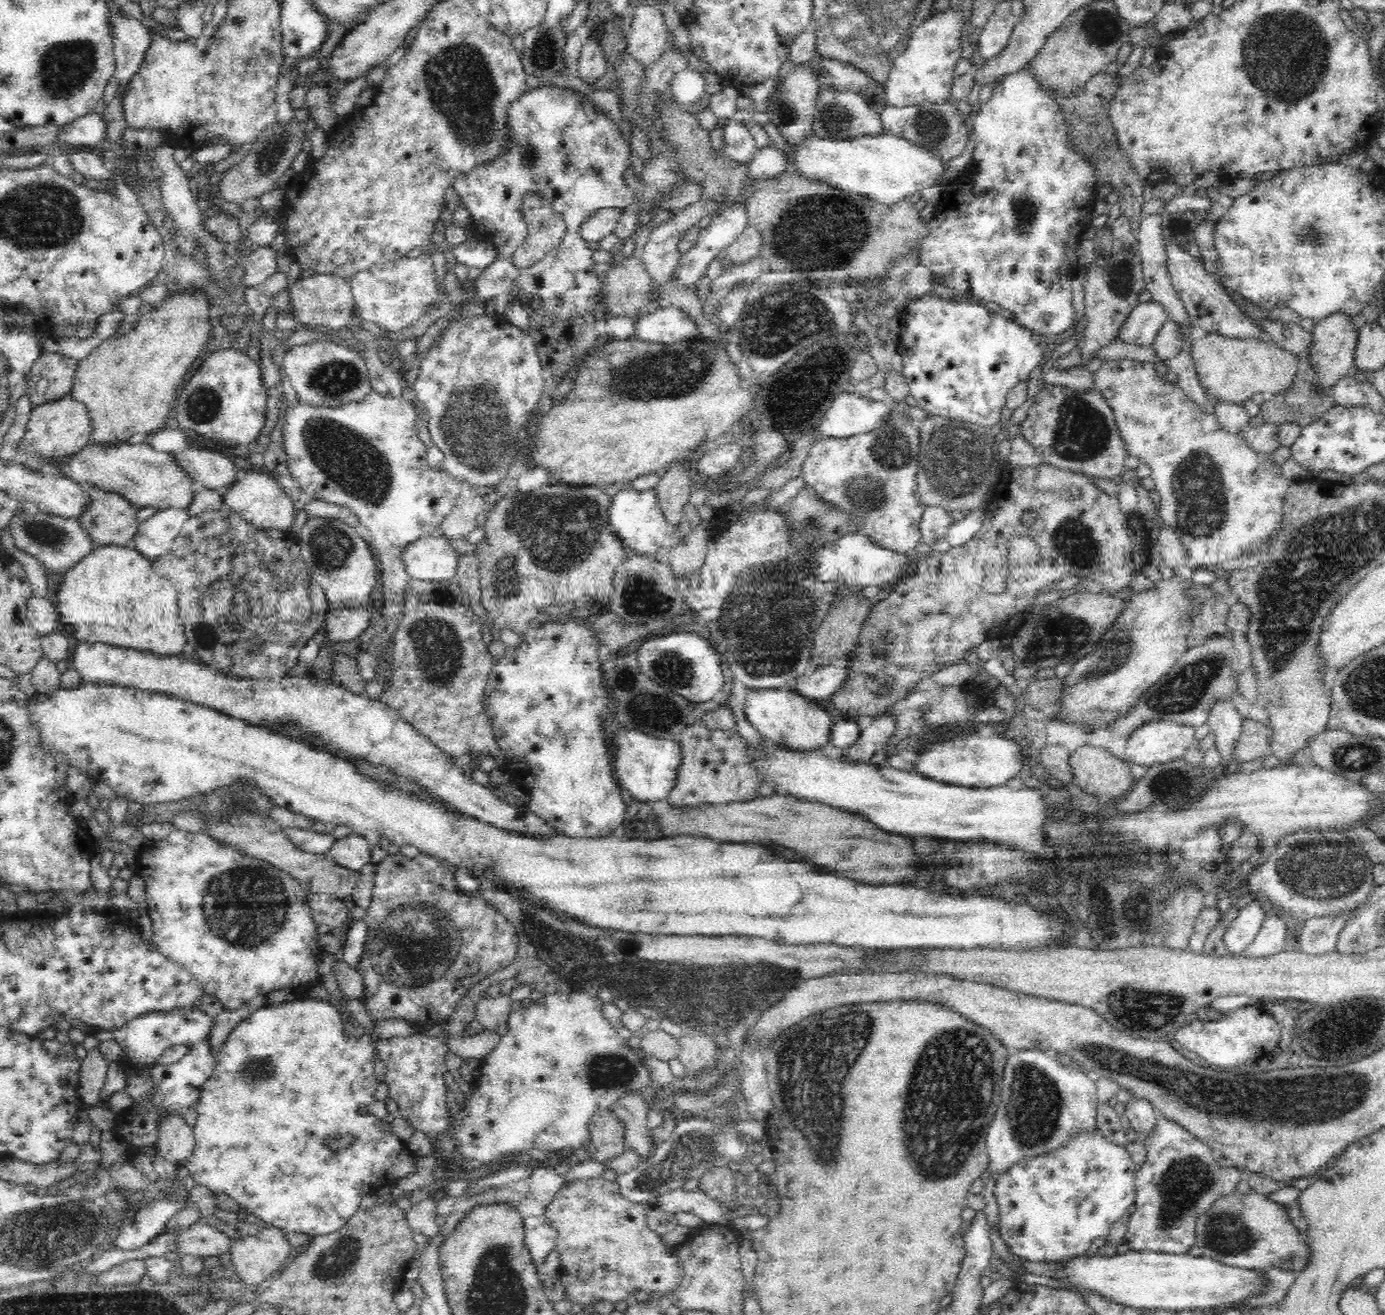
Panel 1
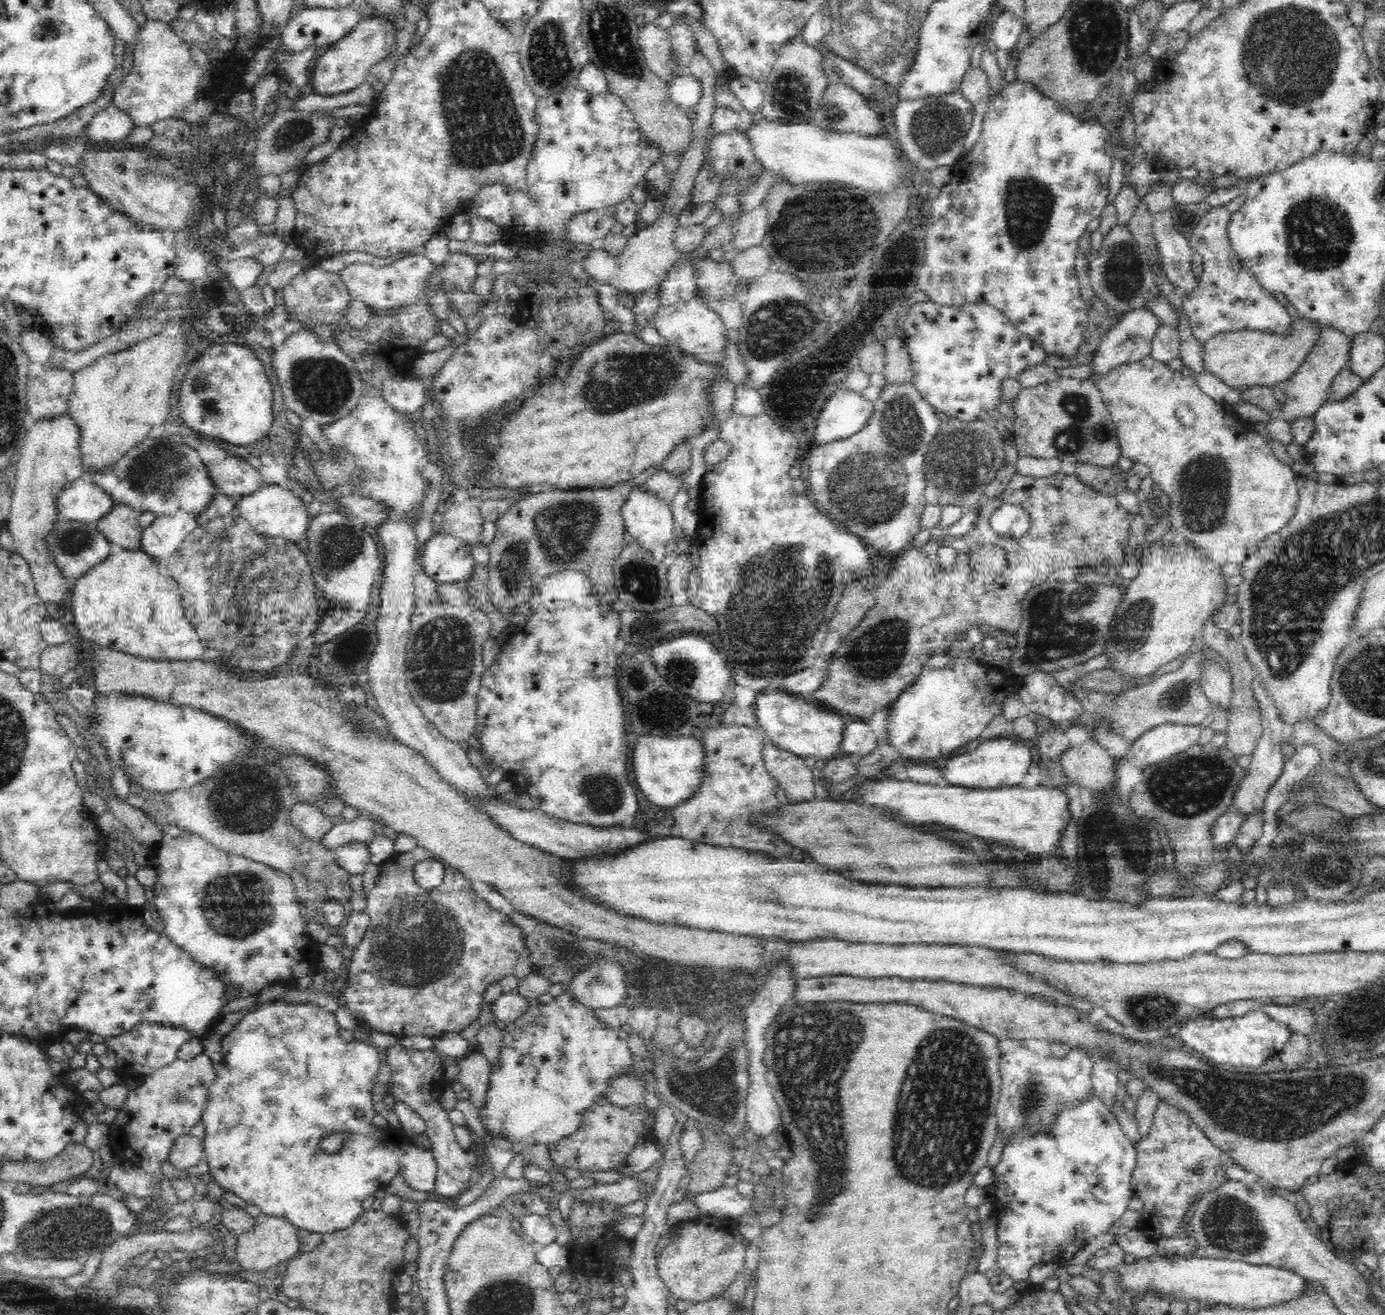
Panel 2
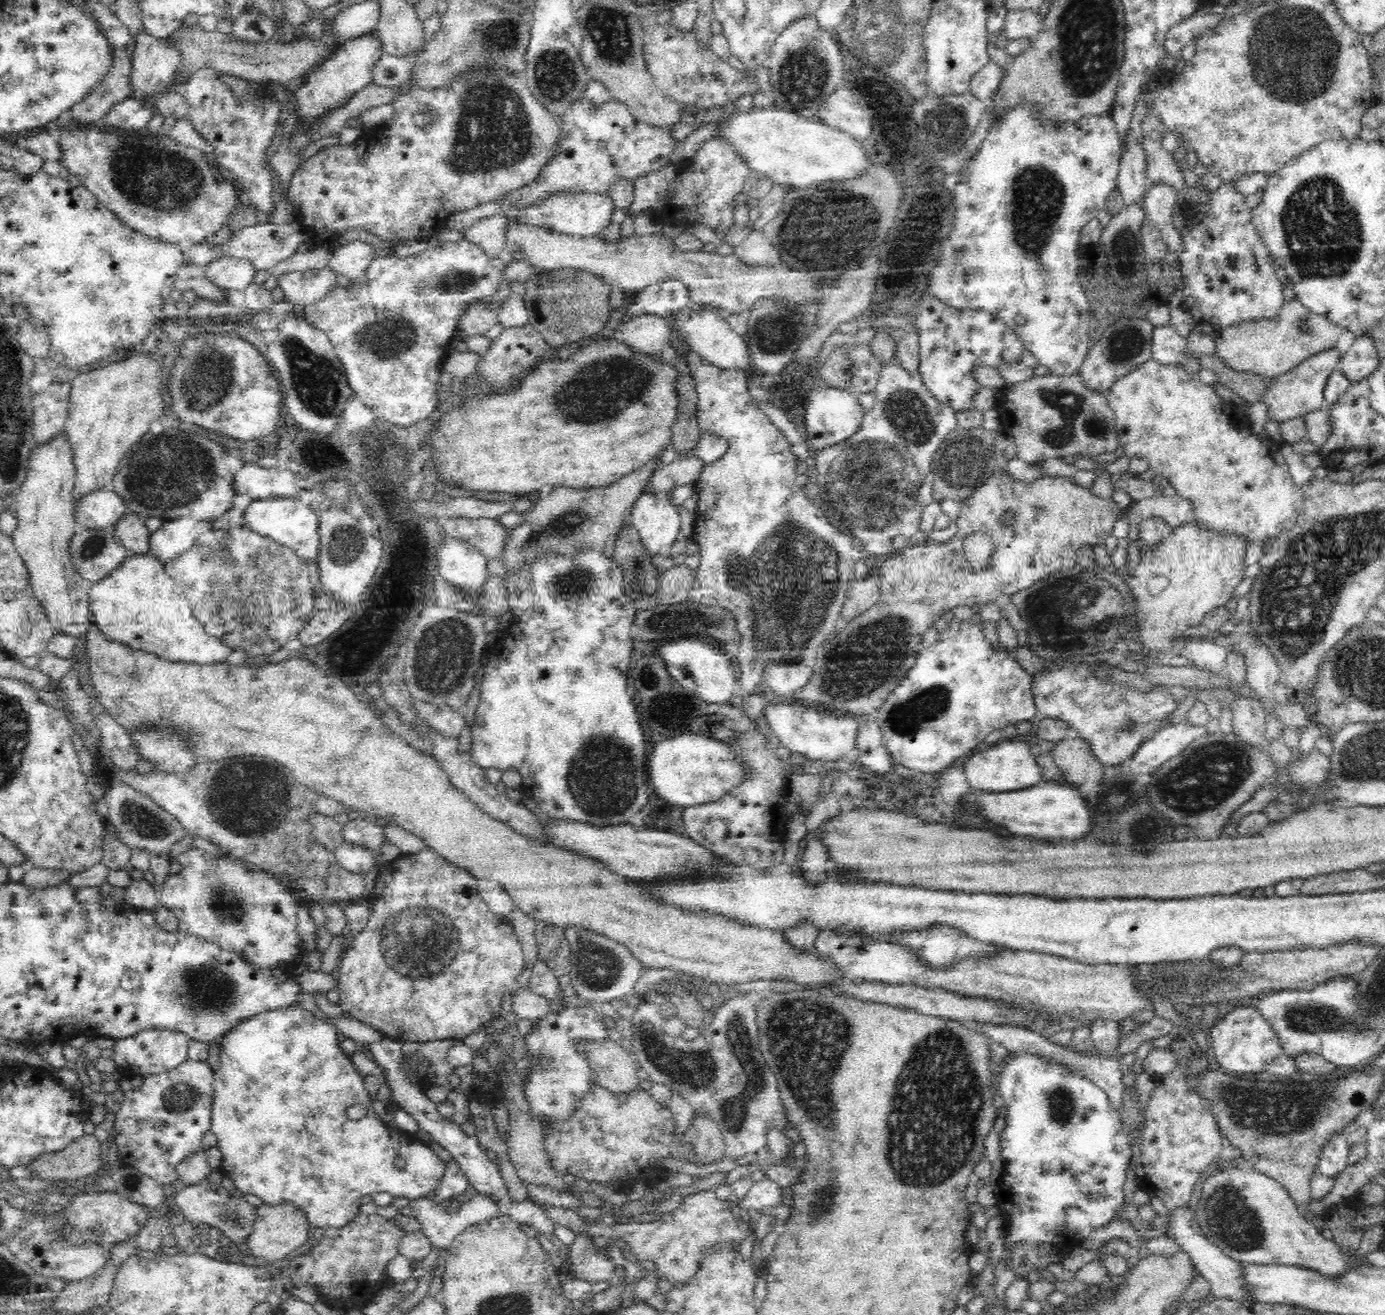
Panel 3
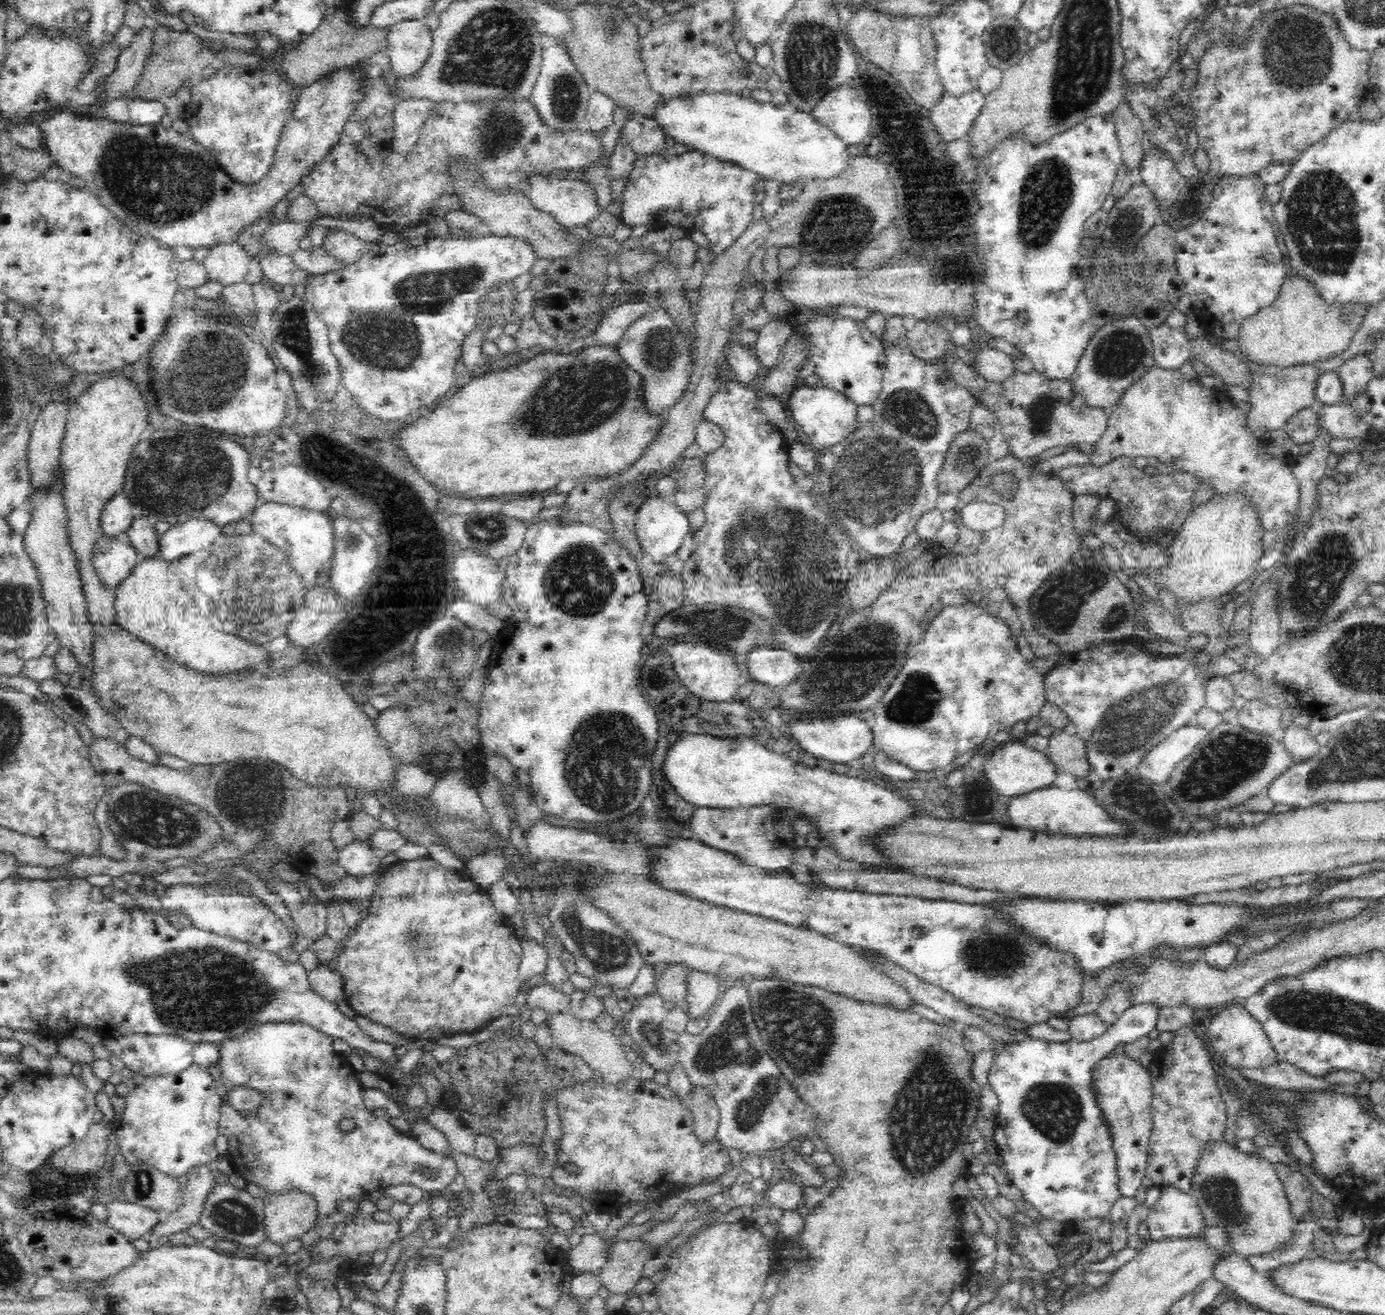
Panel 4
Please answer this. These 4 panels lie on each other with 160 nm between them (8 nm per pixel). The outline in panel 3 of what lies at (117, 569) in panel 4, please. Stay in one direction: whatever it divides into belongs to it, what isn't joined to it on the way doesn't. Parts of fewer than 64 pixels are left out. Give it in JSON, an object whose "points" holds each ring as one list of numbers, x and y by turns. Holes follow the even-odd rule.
{"points":[[76,526,72,536,70,552,76,570,91,584,108,579,116,569,120,568,125,559,132,556,132,552,120,544,114,535,114,527,92,529,86,526]]}

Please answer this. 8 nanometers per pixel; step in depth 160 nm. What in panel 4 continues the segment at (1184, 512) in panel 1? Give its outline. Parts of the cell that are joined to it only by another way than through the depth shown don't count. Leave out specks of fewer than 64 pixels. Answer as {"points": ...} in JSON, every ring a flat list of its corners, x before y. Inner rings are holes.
{"points":[[1158,366,1152,368,1152,371,1148,371,1124,392,1120,404,1109,410,1104,436,1087,450,1091,455,1090,462,1102,466,1120,457,1154,457,1176,469,1184,469,1202,477,1202,484,1214,487,1216,493,1244,488,1260,510,1264,529,1280,530,1297,511,1300,485,1294,474,1295,460,1290,457,1272,458,1266,454,1261,448,1259,435,1252,434,1245,428,1244,411,1234,406,1229,398,1224,403,1216,396,1218,392,1205,387,1199,378,1187,380,1180,370,1162,369]]}

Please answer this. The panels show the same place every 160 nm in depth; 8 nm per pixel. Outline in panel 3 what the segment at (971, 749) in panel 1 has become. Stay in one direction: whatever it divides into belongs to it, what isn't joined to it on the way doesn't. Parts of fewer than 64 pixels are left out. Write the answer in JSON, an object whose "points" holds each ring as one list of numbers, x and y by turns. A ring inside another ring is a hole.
{"points":[[1001,740,990,746,990,750,977,750,964,763,964,774,971,788,984,788,990,792,1013,792,1030,788,1042,782,1042,770,1038,760,1030,754,1031,744,1024,740]]}

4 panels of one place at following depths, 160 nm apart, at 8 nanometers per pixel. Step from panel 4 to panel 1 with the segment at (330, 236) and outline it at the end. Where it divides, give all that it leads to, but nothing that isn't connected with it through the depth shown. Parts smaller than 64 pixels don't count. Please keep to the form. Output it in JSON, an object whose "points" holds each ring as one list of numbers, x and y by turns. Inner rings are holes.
{"points":[[428,254,414,258,406,256,397,261,367,268,347,278,355,308,361,318,388,332,402,331,416,324,426,315,429,307,443,297,437,286,437,277,432,265,432,258]]}

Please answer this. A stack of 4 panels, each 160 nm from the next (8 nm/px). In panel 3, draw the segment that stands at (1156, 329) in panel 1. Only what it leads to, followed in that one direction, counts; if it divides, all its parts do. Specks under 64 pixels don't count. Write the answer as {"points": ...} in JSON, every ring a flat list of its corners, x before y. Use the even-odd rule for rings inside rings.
{"points":[[1120,318,1116,322,1109,323,1104,333,1093,341,1093,346,1088,350,1088,354,1080,366,1078,374,1083,385,1088,390,1099,392,1101,395,1110,394,1116,380,1124,378,1152,359,1151,338,1154,328,1147,319,1140,318]]}

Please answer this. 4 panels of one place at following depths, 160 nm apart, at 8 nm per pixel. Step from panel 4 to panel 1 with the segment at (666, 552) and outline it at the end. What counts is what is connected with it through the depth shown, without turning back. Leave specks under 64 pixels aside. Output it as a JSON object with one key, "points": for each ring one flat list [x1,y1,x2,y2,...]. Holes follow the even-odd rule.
{"points":[[624,487,613,497,612,508,610,508,612,531,622,539,630,552,644,553,653,557,664,544,664,538,668,536,666,515,660,508,656,490,637,491]]}

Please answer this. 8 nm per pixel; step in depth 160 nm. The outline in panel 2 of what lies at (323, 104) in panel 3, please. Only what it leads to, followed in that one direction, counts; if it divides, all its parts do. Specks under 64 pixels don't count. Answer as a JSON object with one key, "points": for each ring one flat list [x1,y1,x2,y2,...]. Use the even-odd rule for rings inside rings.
{"points":[[366,15,348,36,329,46,324,55,310,69,310,91,312,95,338,96,351,92,365,84,365,76,377,62,384,60,395,48,393,26,375,15]]}

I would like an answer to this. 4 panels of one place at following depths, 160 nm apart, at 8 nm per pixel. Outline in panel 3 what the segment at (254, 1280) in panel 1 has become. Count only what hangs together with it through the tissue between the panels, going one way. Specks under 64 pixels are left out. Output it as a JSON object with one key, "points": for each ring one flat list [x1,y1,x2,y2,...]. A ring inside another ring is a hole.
{"points":[[282,1201,268,1204,263,1202,258,1208,254,1230,246,1244,250,1249,250,1255,272,1264,284,1257,287,1258,290,1253,302,1247,308,1240,310,1227,306,1211,298,1207,296,1203]]}

